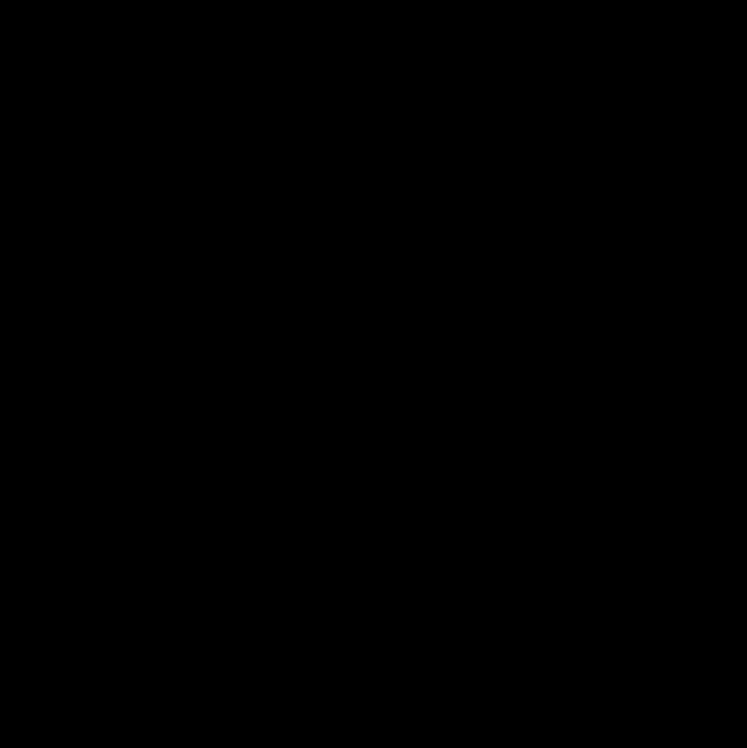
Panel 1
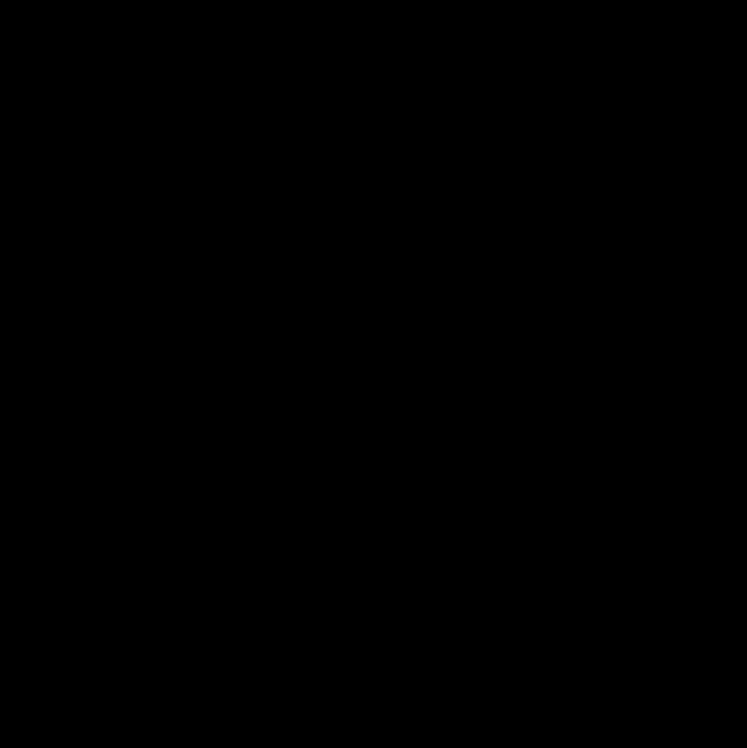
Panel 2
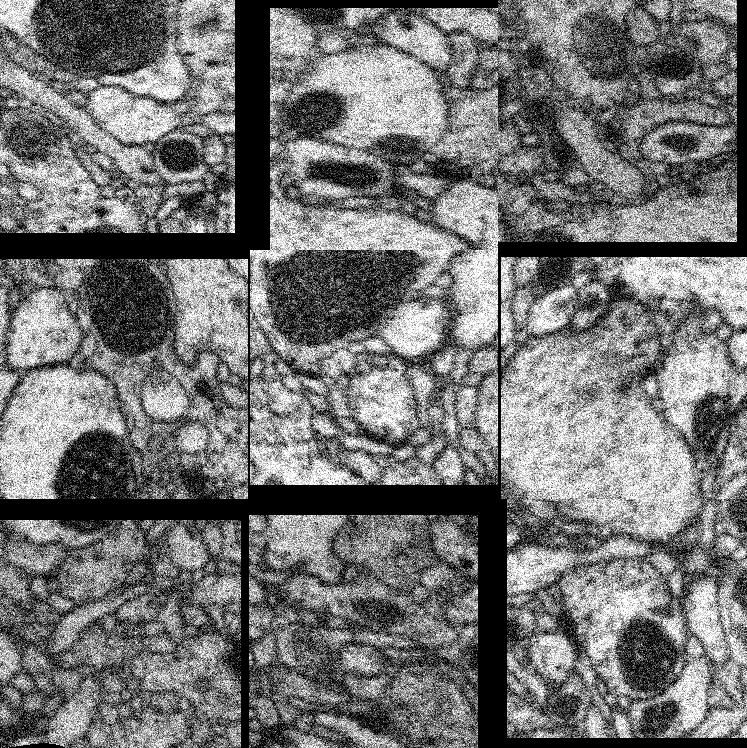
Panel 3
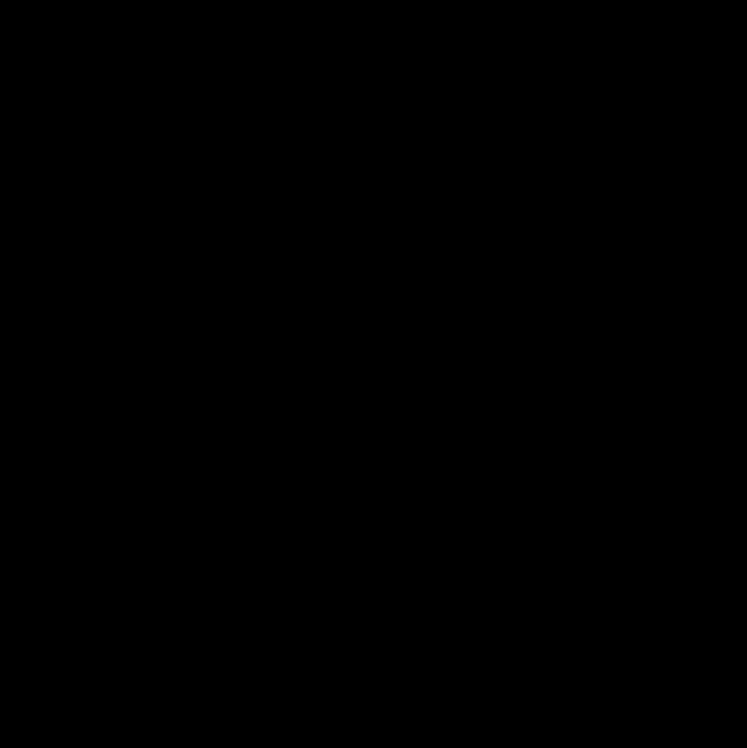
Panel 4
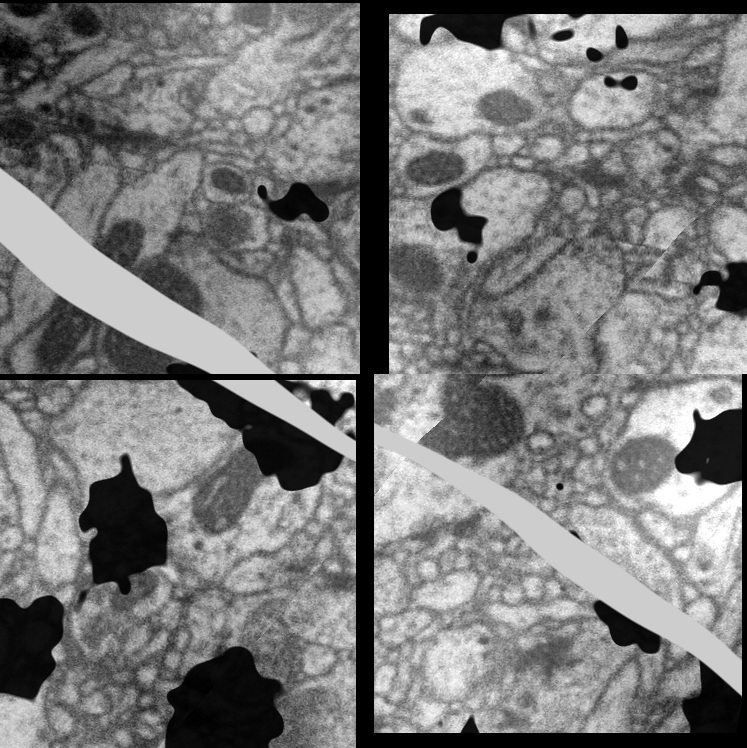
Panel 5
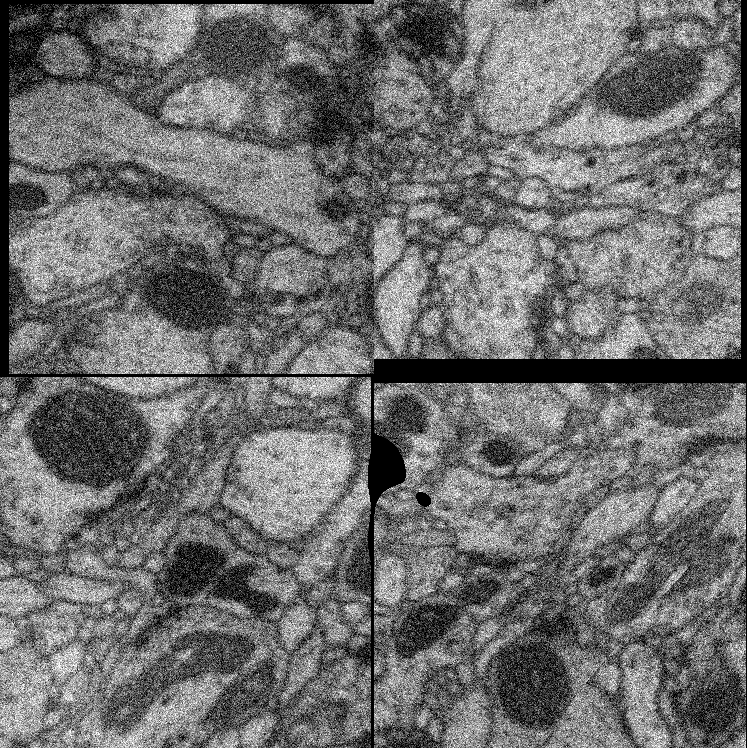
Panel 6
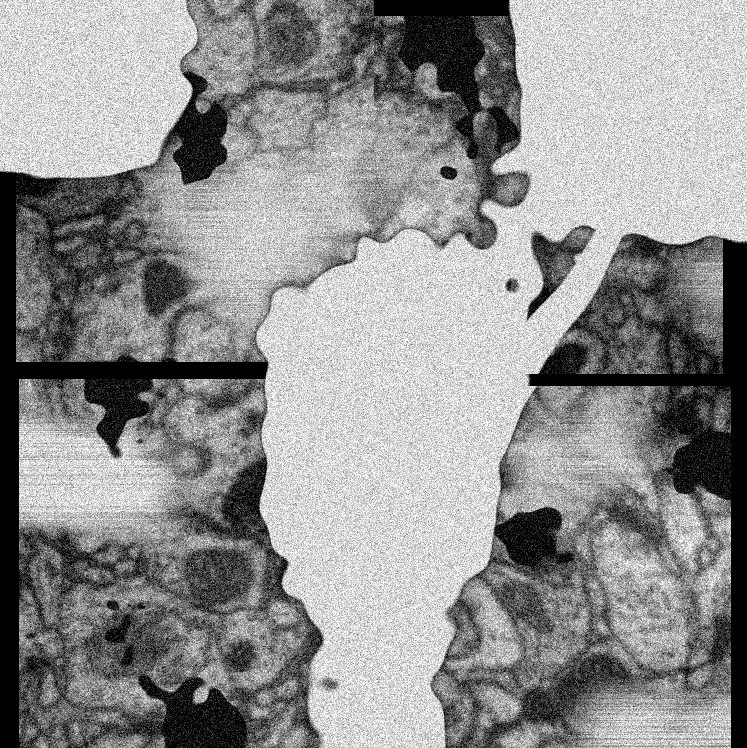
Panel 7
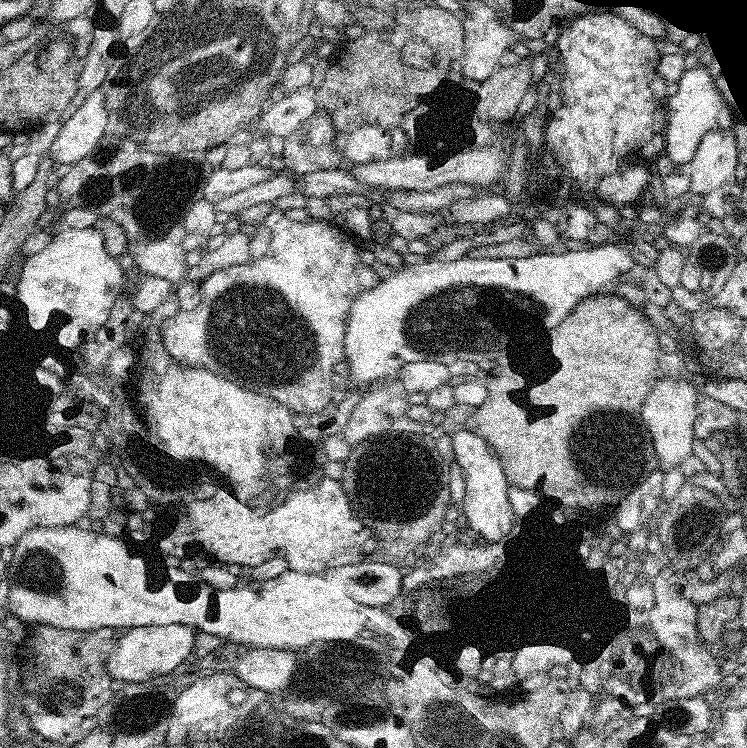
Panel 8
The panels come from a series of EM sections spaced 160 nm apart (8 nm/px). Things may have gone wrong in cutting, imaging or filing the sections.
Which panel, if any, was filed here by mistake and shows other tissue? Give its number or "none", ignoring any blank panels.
7

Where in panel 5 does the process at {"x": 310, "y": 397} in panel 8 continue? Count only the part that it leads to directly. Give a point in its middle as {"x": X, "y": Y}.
{"x": 441, "y": 442}

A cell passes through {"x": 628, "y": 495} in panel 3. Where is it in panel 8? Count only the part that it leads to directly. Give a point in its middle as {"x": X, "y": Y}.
{"x": 564, "y": 412}

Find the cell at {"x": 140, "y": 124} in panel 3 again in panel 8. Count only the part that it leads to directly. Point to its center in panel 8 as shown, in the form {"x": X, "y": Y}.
{"x": 140, "y": 654}

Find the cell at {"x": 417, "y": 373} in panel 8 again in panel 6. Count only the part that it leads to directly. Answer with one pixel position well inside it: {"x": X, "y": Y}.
{"x": 689, "y": 35}

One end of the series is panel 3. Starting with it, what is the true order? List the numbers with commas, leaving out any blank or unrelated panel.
3, 5, 6, 8

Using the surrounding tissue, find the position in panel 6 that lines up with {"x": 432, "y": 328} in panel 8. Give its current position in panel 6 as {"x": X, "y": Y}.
{"x": 687, "y": 69}

